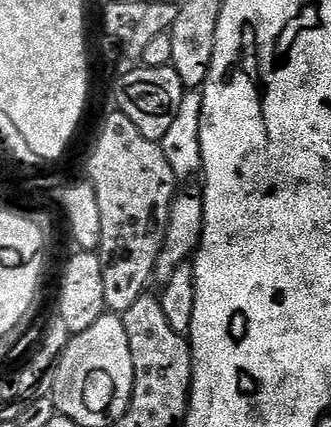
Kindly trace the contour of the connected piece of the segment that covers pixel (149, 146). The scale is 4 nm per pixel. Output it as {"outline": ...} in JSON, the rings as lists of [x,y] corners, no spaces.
{"outline":[[[112,113],[105,119],[105,124],[101,127],[101,136],[97,139],[97,144],[93,147],[93,156],[89,159],[89,175],[88,182],[93,184],[95,189],[95,201],[99,201],[99,225],[101,226],[101,245],[99,254],[101,256],[101,264],[103,265],[103,297],[105,298],[106,308],[113,313],[124,313],[127,309],[131,309],[131,305],[135,305],[135,301],[139,301],[141,295],[146,294],[149,278],[154,278],[157,269],[157,258],[165,244],[165,234],[167,233],[167,221],[171,213],[171,205],[175,198],[175,190],[173,186],[179,183],[176,175],[173,174],[171,165],[167,165],[167,157],[163,157],[163,149],[160,142],[143,137],[143,133],[139,133],[139,129],[135,129],[135,121],[131,121],[131,117],[120,113]]]}

